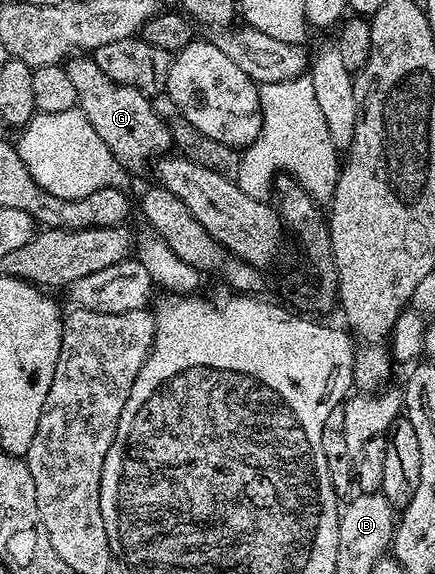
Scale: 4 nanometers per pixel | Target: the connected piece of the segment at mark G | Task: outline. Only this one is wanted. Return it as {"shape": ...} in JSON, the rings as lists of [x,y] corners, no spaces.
{"shape":[[[74,55],[64,62],[64,66],[75,86],[81,113],[91,123],[91,127],[95,127],[99,139],[107,143],[111,155],[126,170],[141,169],[149,160],[160,159],[170,152],[173,137],[154,111],[150,98],[135,87],[115,83],[111,75],[105,75],[99,69],[92,56]]]}

